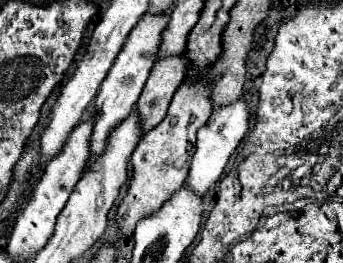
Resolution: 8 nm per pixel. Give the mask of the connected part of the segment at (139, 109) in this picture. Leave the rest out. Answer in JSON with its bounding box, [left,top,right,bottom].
[136,55,188,133]

